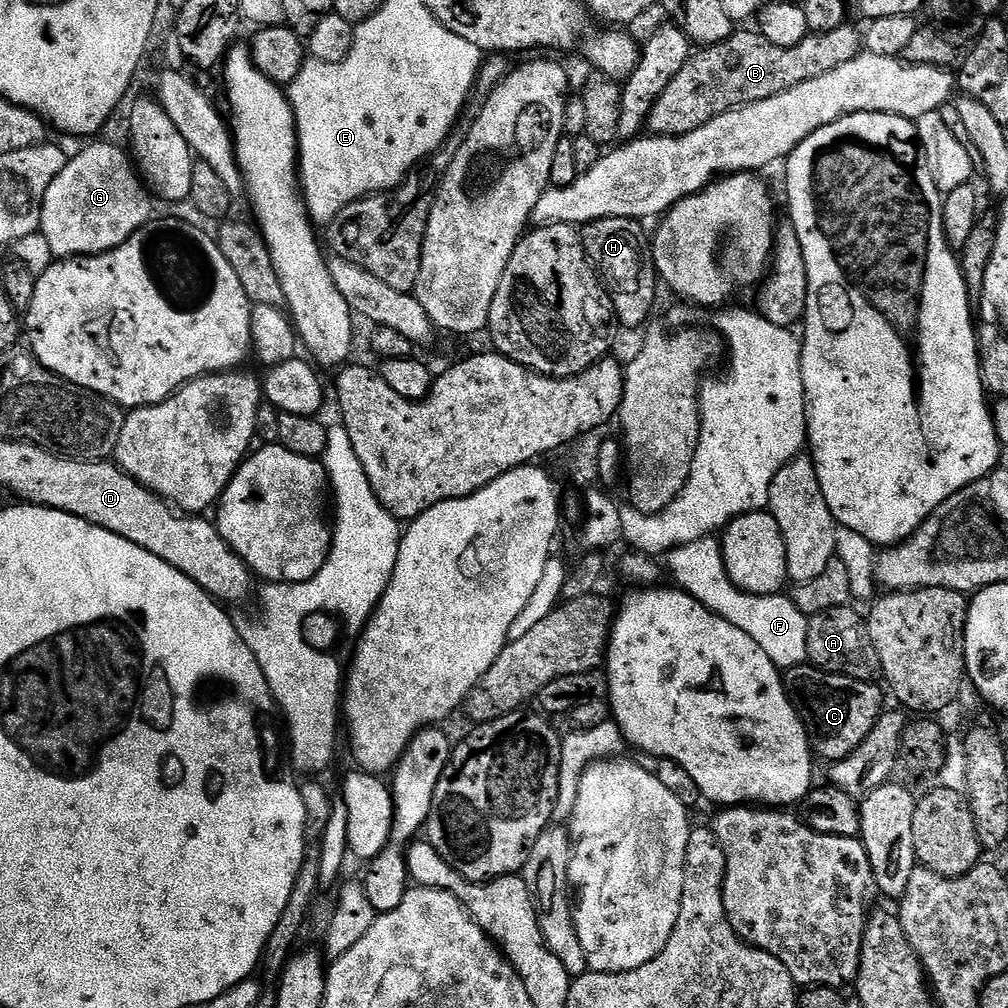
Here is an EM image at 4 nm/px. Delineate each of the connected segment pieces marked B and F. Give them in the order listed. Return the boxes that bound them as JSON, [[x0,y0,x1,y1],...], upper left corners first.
[[647,22,862,136],[666,535,808,670]]

